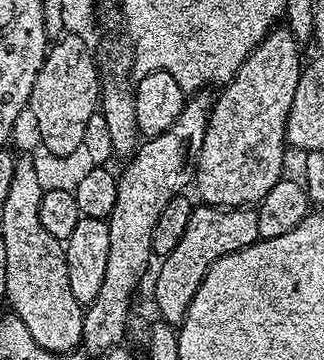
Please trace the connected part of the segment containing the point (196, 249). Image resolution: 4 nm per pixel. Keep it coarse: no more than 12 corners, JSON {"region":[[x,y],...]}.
{"region":[[198,205],[153,298],[180,327],[207,272],[261,238],[253,208]]}

